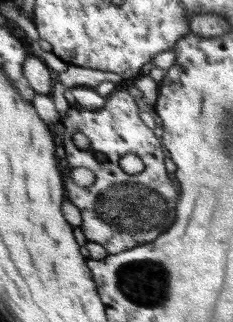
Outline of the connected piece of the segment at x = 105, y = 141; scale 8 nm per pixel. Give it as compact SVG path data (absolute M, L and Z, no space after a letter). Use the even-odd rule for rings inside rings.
M129 91L112 92L99 112L91 112L75 103L73 108L67 109L61 122L65 128L61 143L66 152L65 160L72 169L85 167L96 176L89 188L77 186L70 176L63 178L67 200L81 209L80 227L86 240L103 246L112 255L151 242L164 234L167 224L163 222L169 218L173 224L180 195L174 177L165 169L165 148L160 143L160 137L141 121L139 109ZM76 132L89 138L89 148L79 149L73 143ZM127 153L141 157L144 164L141 172L127 174L119 168L118 160ZM97 156L103 156L105 161L99 162Z

